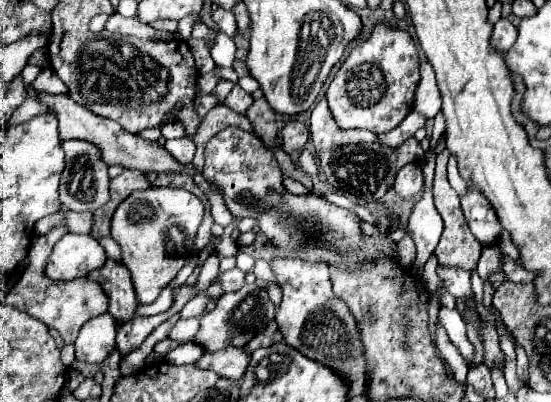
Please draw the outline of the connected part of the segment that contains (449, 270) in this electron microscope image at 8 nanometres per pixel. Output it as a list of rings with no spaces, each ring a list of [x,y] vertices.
[[[437,264],[437,272],[439,272],[439,278],[441,278],[443,286],[445,286],[455,298],[469,296],[469,292],[471,292],[471,282],[469,282],[469,272],[467,272],[467,270],[455,268],[455,266],[441,266],[441,264]]]

